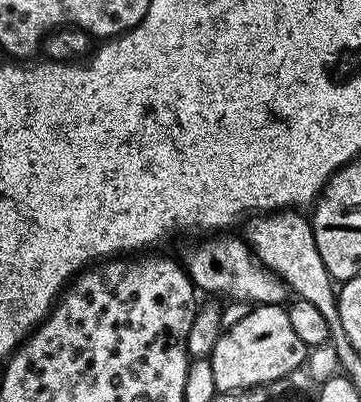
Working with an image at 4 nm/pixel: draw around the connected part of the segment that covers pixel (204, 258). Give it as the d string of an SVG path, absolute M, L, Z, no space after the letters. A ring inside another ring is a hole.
M207 236L187 254L187 275L200 291L224 294L224 299L233 302L250 302L255 306L283 306L288 301L289 291L281 278L267 269L242 237Z

